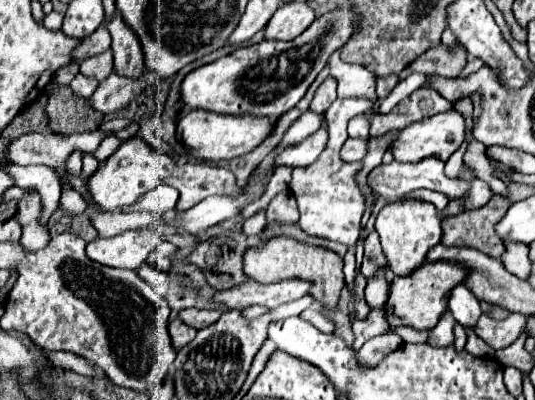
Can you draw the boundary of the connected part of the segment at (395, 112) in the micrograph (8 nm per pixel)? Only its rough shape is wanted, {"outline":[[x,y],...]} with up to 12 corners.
{"outline":[[418,89],[388,115],[370,117],[370,137],[404,129],[452,107],[438,91]]}

